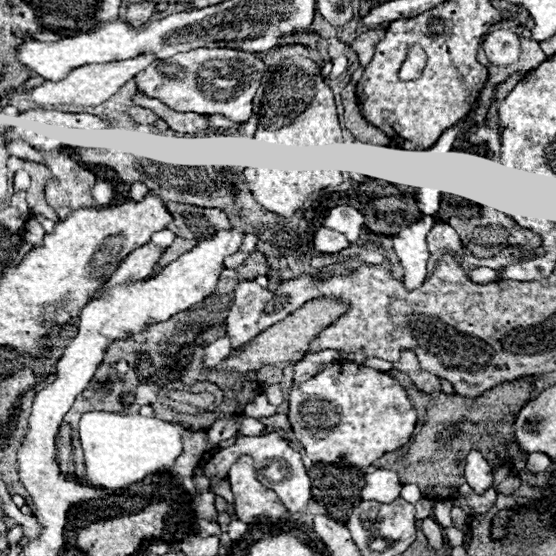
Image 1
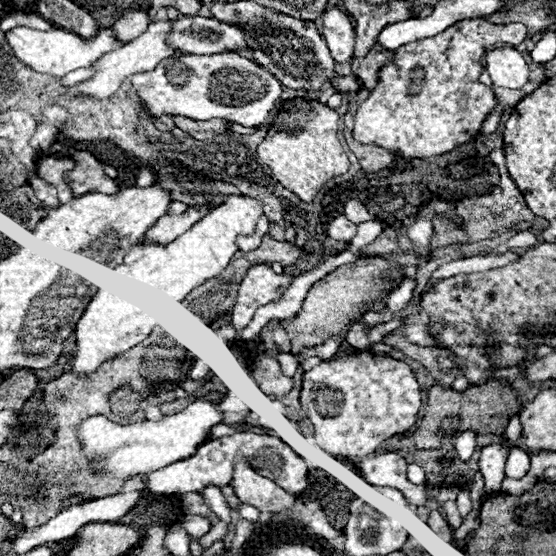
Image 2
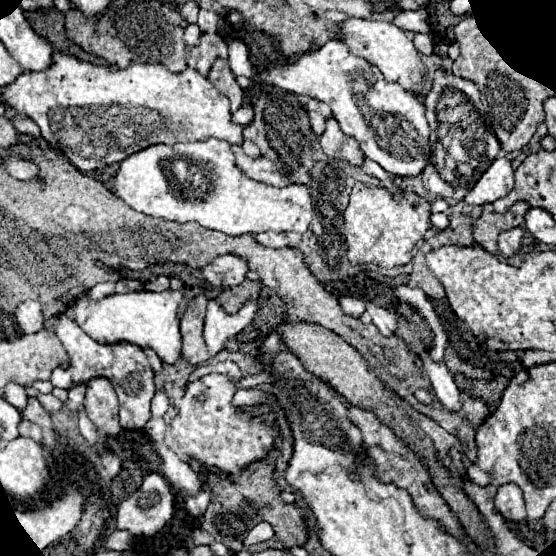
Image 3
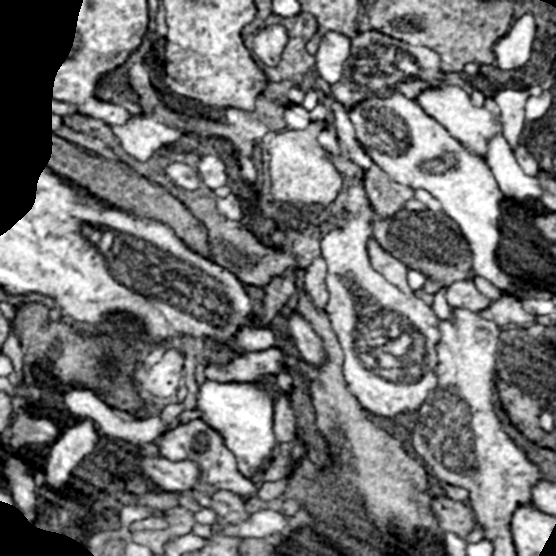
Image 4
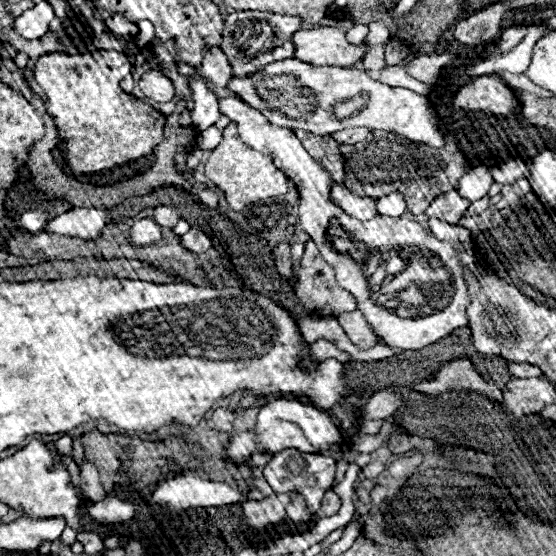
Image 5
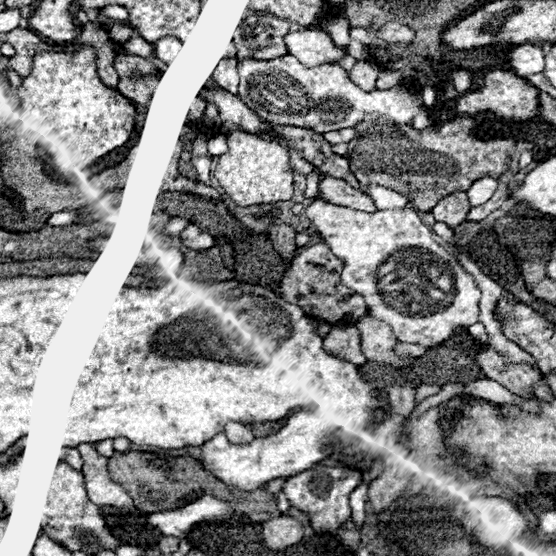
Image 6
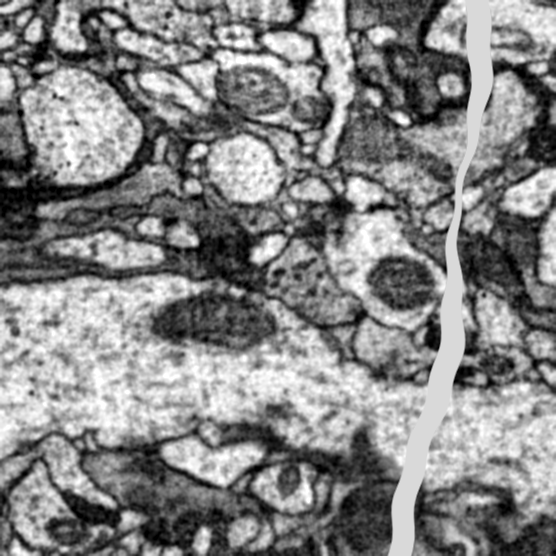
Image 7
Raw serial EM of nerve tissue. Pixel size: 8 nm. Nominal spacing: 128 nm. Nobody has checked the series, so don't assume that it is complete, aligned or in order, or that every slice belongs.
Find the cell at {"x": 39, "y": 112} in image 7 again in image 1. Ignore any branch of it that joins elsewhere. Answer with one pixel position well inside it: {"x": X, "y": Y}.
{"x": 416, "y": 114}

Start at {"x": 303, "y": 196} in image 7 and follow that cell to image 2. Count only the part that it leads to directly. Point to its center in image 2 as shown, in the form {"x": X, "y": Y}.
{"x": 166, "y": 228}

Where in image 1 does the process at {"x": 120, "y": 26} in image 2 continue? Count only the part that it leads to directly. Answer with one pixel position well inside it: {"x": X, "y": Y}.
{"x": 136, "y": 15}

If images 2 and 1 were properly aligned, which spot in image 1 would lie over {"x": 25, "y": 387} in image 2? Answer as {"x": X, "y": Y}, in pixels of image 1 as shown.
{"x": 30, "y": 384}

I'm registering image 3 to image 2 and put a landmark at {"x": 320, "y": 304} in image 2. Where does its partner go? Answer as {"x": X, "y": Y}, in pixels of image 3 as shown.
{"x": 275, "y": 329}

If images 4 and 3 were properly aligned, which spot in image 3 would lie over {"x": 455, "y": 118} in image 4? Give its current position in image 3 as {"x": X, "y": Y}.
{"x": 406, "y": 77}

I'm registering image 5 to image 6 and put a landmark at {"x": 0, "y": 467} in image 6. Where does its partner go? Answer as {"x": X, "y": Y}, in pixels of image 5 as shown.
{"x": 9, "y": 468}

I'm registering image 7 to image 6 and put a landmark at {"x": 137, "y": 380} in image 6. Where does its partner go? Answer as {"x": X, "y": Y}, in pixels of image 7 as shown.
{"x": 104, "y": 369}

